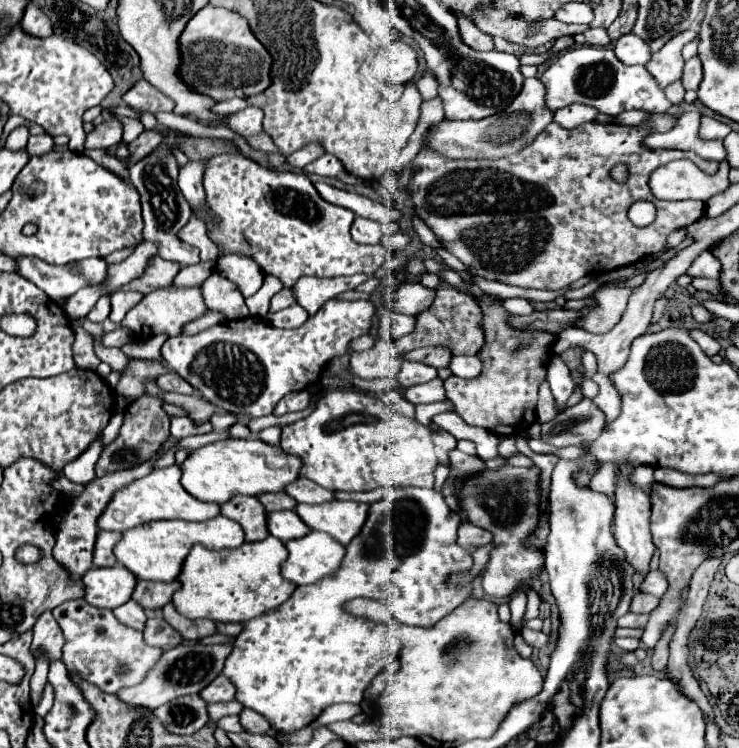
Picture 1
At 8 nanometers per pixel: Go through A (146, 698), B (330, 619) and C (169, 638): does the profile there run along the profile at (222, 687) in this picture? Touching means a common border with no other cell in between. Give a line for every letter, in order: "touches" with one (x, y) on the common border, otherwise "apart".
A: touches (209, 683)
B: touches (231, 682)
C: apart

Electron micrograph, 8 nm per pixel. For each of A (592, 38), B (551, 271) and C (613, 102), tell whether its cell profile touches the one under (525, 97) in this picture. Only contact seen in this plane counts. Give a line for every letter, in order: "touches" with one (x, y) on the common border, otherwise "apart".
A: apart
B: touches (481, 158)
C: touches (544, 96)

